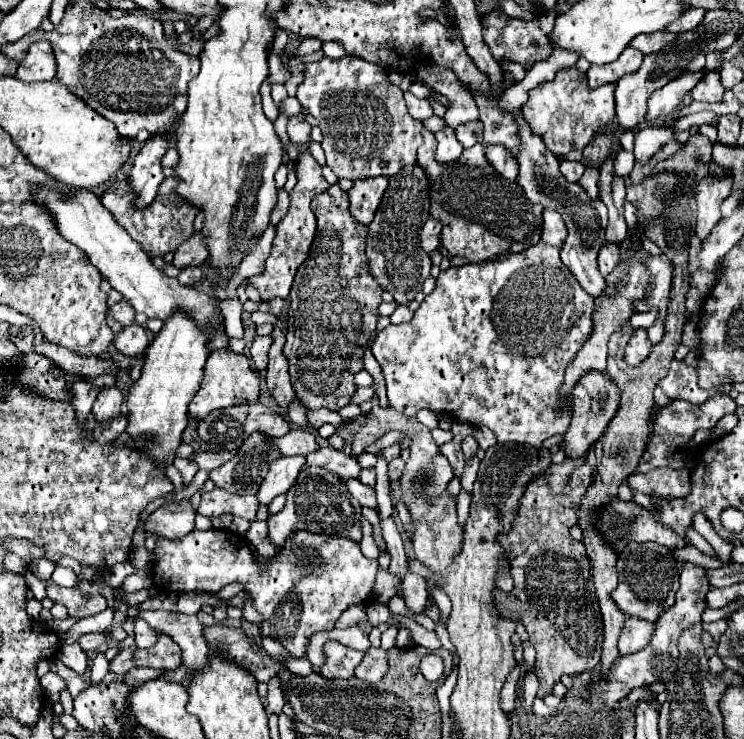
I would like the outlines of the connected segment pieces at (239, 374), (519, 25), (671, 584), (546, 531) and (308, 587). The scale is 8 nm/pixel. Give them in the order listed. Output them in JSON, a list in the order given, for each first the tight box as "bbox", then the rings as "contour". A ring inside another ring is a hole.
[{"bbox":[188,349,260,419],"contour":[[[218,349],[208,355],[206,365],[204,365],[202,385],[200,385],[198,393],[194,395],[194,399],[190,401],[188,409],[190,409],[192,417],[202,419],[214,409],[222,409],[222,407],[236,405],[242,401],[258,401],[258,391],[260,391],[260,381],[258,381],[256,371],[252,369],[248,357],[238,355],[230,349]]]},{"bbox":[484,11,552,70],"contour":[[[500,11],[486,17],[484,43],[490,47],[496,61],[508,57],[524,65],[526,70],[532,67],[533,60],[548,58],[552,52],[549,37],[538,29],[538,21],[510,19]]]},{"bbox":[612,543,680,621],"contour":[[[630,543],[618,555],[618,587],[612,593],[618,609],[628,617],[638,617],[644,621],[656,621],[670,605],[674,605],[674,595],[678,591],[680,563],[672,557],[670,549],[658,543]]]},{"bbox":[494,463,602,697],"contour":[[[588,463],[576,469],[560,495],[552,495],[544,477],[536,475],[520,499],[514,529],[498,537],[500,545],[510,553],[514,589],[510,595],[494,589],[494,599],[502,615],[522,621],[530,635],[536,649],[536,677],[540,679],[538,697],[546,697],[558,677],[592,671],[600,661],[602,617],[590,581],[590,559],[584,543],[574,541],[568,533],[578,523],[576,501],[586,495],[594,469],[596,465]]]},{"bbox":[154,529,378,659],"contour":[[[210,529],[210,531],[192,531],[178,541],[158,539],[156,549],[156,567],[154,567],[154,585],[164,591],[206,591],[216,593],[228,583],[242,583],[244,591],[252,597],[254,609],[264,617],[260,631],[262,637],[278,641],[294,659],[306,657],[308,641],[314,633],[334,629],[338,617],[352,605],[370,605],[374,579],[378,573],[378,561],[362,555],[360,545],[348,537],[330,537],[326,533],[298,531],[286,539],[286,545],[276,551],[274,557],[268,557],[266,569],[258,567],[258,555],[252,547],[228,529]]]}]

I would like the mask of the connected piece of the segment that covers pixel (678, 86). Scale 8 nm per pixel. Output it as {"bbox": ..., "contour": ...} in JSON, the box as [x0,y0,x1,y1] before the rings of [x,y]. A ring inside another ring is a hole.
{"bbox":[646,73,702,123],"contour":[[[684,73],[682,77],[676,77],[662,89],[656,89],[648,101],[646,121],[654,123],[654,121],[660,121],[660,119],[666,119],[668,115],[672,115],[678,109],[678,105],[682,103],[684,93],[694,89],[694,85],[700,79],[702,79],[702,73]]]}

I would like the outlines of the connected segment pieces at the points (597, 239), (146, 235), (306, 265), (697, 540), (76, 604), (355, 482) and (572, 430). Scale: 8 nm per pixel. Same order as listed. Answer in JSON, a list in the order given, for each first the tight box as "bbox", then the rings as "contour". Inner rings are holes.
[{"bbox":[514,111,608,297],"contour":[[[514,111],[514,119],[516,119],[516,127],[518,127],[518,139],[520,139],[520,147],[518,147],[518,155],[516,155],[520,171],[518,171],[516,185],[522,187],[522,191],[526,193],[526,197],[530,201],[540,203],[544,209],[558,209],[562,213],[562,219],[568,227],[568,237],[560,251],[562,263],[572,271],[572,275],[586,289],[586,293],[590,293],[592,297],[600,297],[600,293],[604,289],[604,277],[598,271],[596,257],[598,257],[600,247],[604,245],[604,235],[606,235],[606,225],[608,225],[608,209],[600,199],[592,199],[580,183],[568,183],[562,177],[562,173],[558,169],[560,159],[554,157],[554,153],[550,153],[546,149],[542,137],[532,133],[530,125],[526,125],[526,119],[522,117],[522,111]]]},{"bbox":[102,179,198,257],"contour":[[[164,179],[156,199],[146,205],[146,207],[135,208],[135,193],[131,188],[120,189],[120,187],[110,187],[108,191],[104,191],[102,195],[102,203],[106,209],[110,209],[116,215],[116,221],[130,233],[132,239],[136,239],[150,257],[158,257],[158,255],[166,255],[170,251],[174,251],[182,241],[186,241],[192,233],[194,233],[194,217],[198,213],[198,209],[194,209],[194,205],[182,205],[182,201],[174,201],[174,185],[178,185],[178,179]]]},{"bbox":[284,185,382,411],"contour":[[[330,185],[326,193],[318,193],[312,201],[312,211],[318,219],[318,231],[310,249],[308,259],[298,267],[288,309],[288,337],[284,353],[290,361],[290,379],[300,403],[308,409],[328,407],[338,411],[354,393],[354,373],[362,369],[362,355],[370,333],[376,329],[378,305],[382,303],[382,287],[374,281],[370,265],[364,253],[368,227],[356,223],[348,213],[348,195],[340,185]]]},{"bbox":[688,529,716,557],"contour":[[[688,529],[688,537],[690,537],[690,541],[692,541],[692,545],[696,547],[696,549],[700,549],[704,555],[708,555],[708,557],[716,557],[716,553],[714,553],[714,549],[710,547],[710,543],[700,535],[700,533],[696,533],[694,529]]]},{"bbox":[46,579,106,619],"contour":[[[52,579],[46,581],[46,593],[48,593],[48,599],[66,605],[70,617],[82,619],[82,617],[88,617],[88,615],[94,615],[94,613],[100,613],[106,609],[106,599],[102,595],[86,597],[76,589],[56,585]]]},{"bbox":[344,479,378,511],"contour":[[[344,479],[348,485],[348,491],[354,499],[358,499],[360,505],[372,507],[374,511],[378,511],[378,503],[376,503],[376,489],[370,485],[360,483],[360,479]]]},{"bbox":[564,373,620,457],"contour":[[[588,373],[578,381],[578,387],[574,389],[574,399],[572,399],[572,423],[564,435],[566,455],[578,457],[594,445],[594,441],[606,431],[608,421],[614,417],[618,409],[618,401],[620,401],[620,391],[606,375]]]}]

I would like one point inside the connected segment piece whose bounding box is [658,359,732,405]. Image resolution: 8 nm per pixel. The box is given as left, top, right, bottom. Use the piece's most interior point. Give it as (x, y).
(681, 382)

